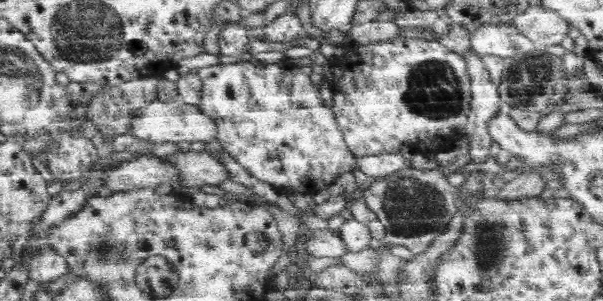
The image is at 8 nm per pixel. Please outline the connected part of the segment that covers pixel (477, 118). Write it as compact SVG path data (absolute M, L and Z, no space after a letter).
M472 50L470 53L470 55L462 55L472 79L471 111L465 124L465 135L470 140L471 162L482 164L490 156L490 144L493 140L488 131L488 124L498 112L501 112L500 94L498 85L492 82L480 56Z

